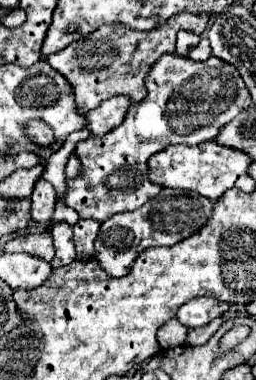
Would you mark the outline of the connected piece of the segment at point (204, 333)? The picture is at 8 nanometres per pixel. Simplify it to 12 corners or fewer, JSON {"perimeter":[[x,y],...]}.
{"perimeter":[[216,317],[206,327],[188,329],[188,345],[202,345],[222,325]]}

